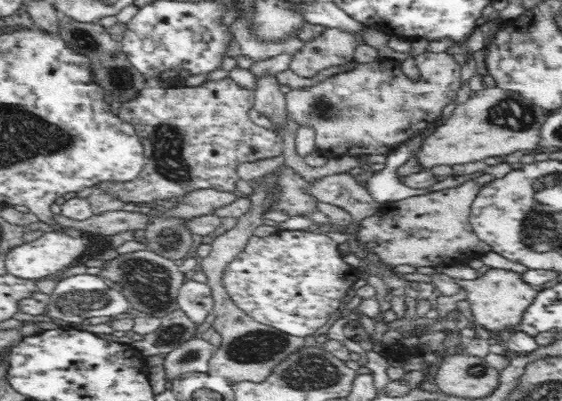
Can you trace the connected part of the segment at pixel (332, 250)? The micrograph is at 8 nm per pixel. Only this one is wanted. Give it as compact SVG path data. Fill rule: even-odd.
M278 230L260 237L252 235L236 258L226 265L222 282L226 292L247 316L260 324L276 328L291 336L304 339L322 328L357 281L357 269L347 264L338 251L336 239L303 230Z

